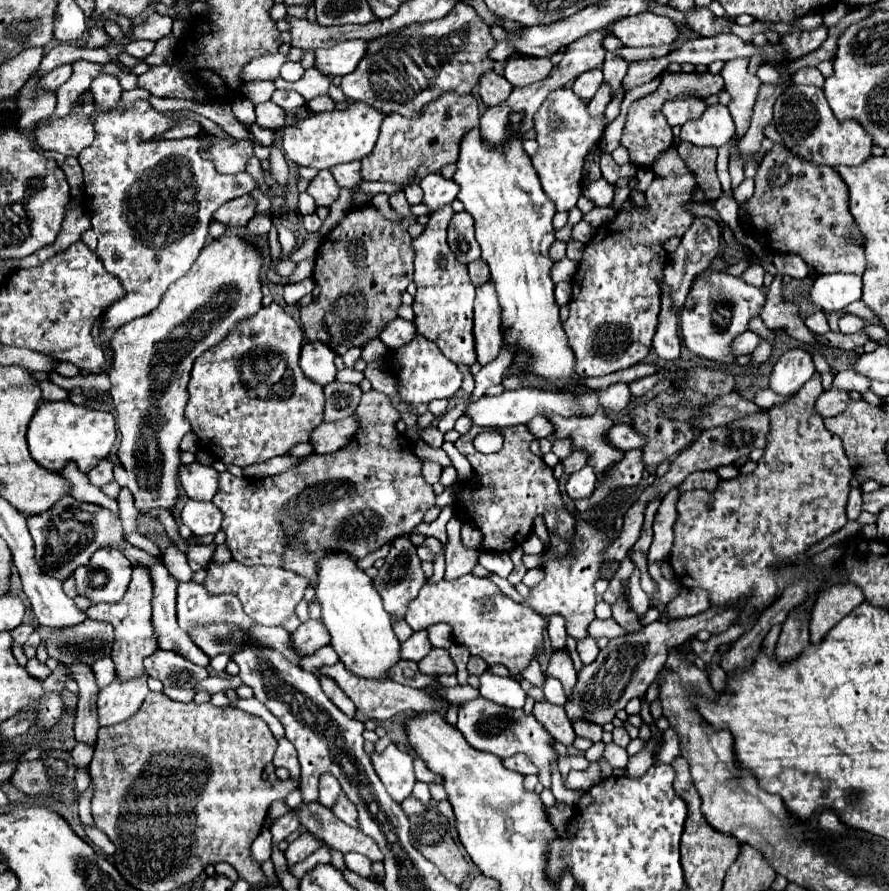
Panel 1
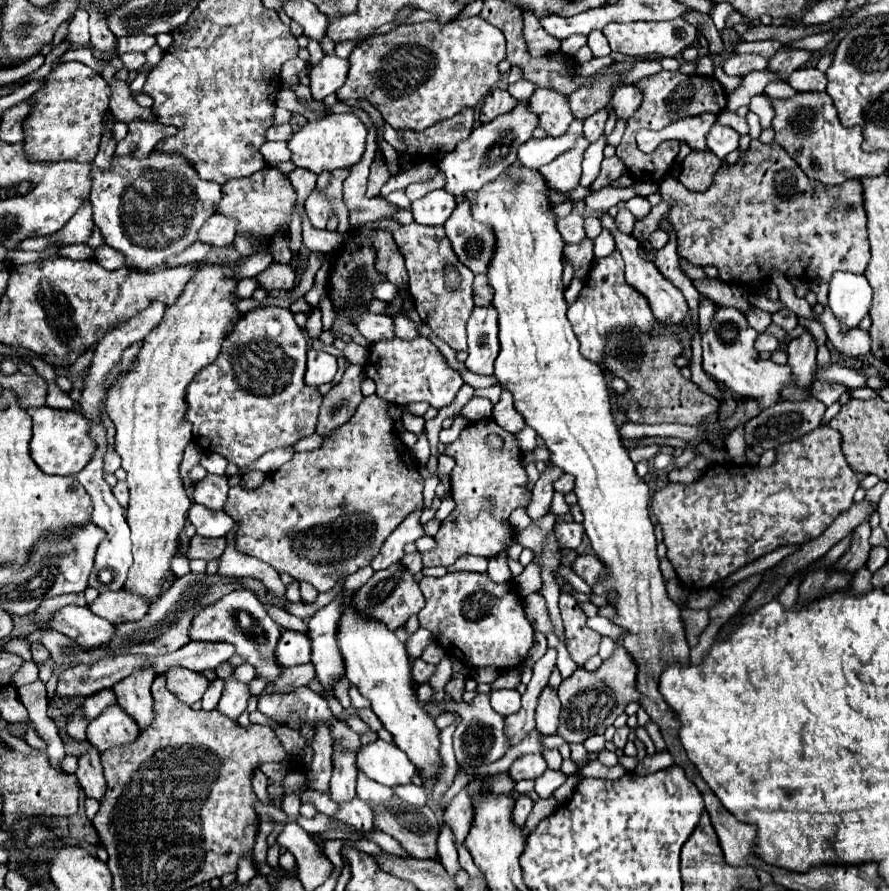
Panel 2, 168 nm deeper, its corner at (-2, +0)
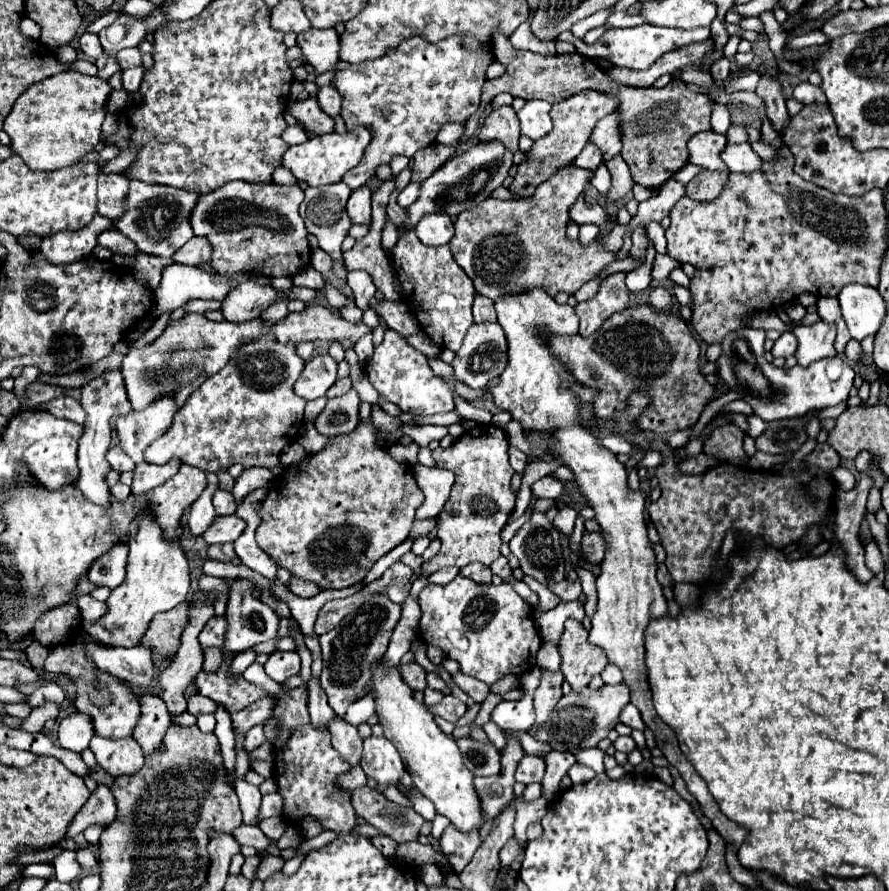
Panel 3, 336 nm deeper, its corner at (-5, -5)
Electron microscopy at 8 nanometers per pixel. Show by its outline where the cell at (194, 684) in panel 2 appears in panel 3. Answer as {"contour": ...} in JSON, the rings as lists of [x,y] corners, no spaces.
{"contour":[[[194,693],[188,699],[188,713],[192,713],[194,717],[204,715],[204,713],[216,713],[216,703],[212,703],[212,699],[208,697],[200,697]]]}

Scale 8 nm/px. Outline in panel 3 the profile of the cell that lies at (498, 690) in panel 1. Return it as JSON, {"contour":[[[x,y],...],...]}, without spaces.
{"contour":[[[535,665],[525,673],[521,680],[526,680],[526,691],[522,695],[522,699],[517,701],[502,701],[500,705],[496,705],[496,709],[492,711],[492,721],[500,727],[500,729],[510,729],[510,731],[528,731],[534,723],[534,707],[533,696],[540,682],[541,671]]]}

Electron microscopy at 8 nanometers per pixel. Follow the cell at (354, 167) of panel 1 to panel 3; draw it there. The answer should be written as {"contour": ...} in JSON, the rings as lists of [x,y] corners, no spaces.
{"contour":[[[360,187],[360,189],[352,191],[346,211],[348,211],[352,223],[368,225],[370,223],[370,189]]]}

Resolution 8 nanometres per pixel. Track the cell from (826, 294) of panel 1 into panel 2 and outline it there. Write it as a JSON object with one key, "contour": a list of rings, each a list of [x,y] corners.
{"contour":[[[835,272],[829,282],[829,308],[835,318],[855,328],[871,306],[871,286],[863,274]]]}

